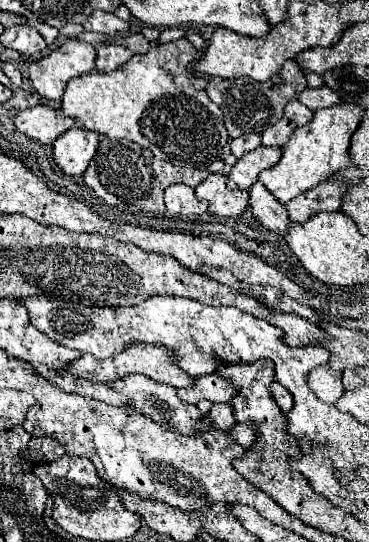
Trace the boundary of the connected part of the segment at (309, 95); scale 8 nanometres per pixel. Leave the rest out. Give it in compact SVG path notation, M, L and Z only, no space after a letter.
M324 85L320 89L304 89L300 95L298 95L298 101L308 105L310 111L318 111L318 109L324 109L324 107L332 107L332 105L338 105L340 99L336 97L336 93Z

